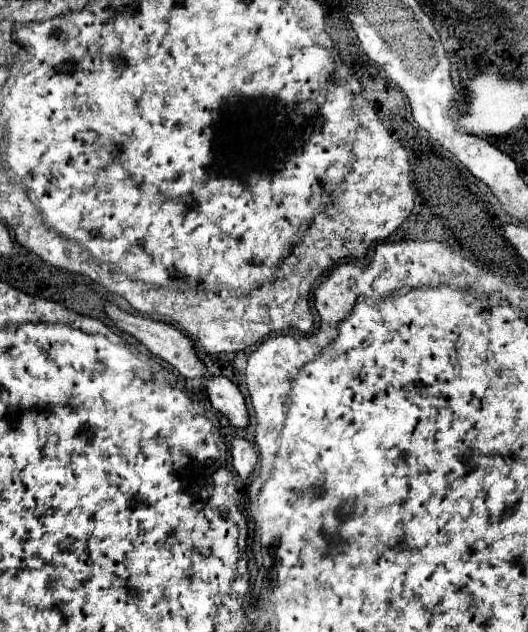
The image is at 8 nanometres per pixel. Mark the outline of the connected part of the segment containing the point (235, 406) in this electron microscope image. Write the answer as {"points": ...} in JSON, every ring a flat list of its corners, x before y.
{"points":[[212,378,208,382,208,396,212,406,224,414,234,428,246,428,250,414,246,408,246,400,240,394,238,386,226,378]]}

